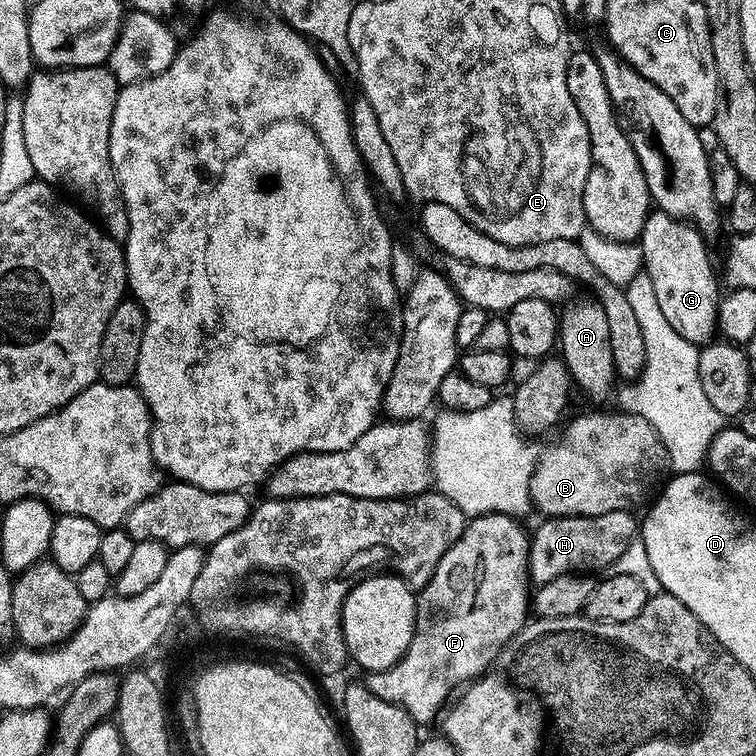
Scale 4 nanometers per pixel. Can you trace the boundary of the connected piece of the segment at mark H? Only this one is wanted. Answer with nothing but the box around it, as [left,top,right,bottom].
[528,510,638,586]

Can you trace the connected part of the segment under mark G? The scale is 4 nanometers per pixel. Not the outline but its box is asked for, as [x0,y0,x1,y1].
[638,210,722,346]

